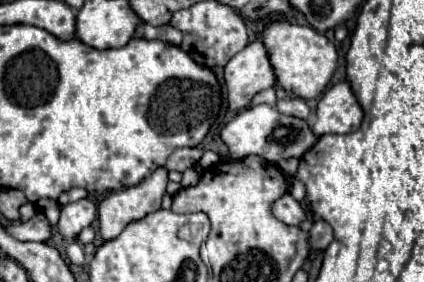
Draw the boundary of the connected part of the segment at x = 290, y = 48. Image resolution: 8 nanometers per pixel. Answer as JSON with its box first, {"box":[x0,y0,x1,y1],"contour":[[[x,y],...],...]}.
{"box":[262,20,339,100],"contour":[[[278,20],[264,30],[262,40],[268,48],[276,78],[286,92],[292,92],[302,100],[314,100],[322,94],[337,68],[339,57],[335,45],[324,34],[310,26],[292,26],[288,20]]]}

